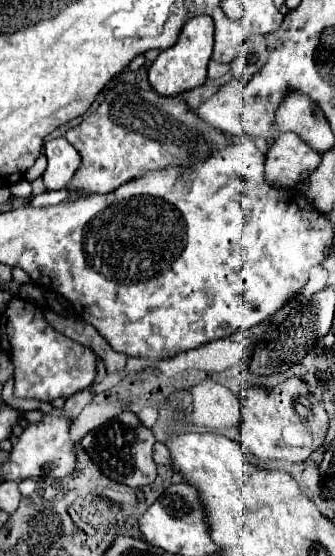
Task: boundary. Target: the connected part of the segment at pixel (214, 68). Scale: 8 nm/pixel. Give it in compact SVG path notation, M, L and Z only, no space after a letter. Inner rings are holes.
M215 60L209 62L209 80L217 80L217 78L225 76L227 72L231 72L231 64L219 64Z

